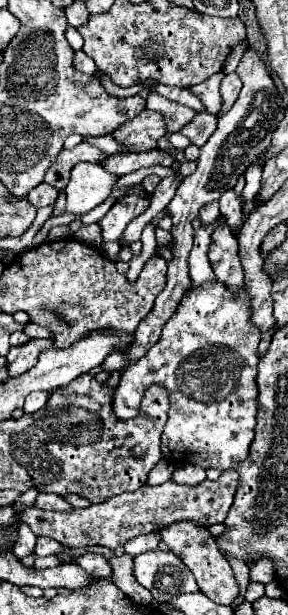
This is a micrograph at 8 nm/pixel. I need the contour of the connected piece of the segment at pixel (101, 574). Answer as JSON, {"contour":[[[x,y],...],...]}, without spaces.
{"contour":[[[83,553],[81,557],[77,557],[75,563],[81,565],[87,573],[91,573],[91,575],[95,575],[99,579],[107,579],[111,575],[109,561],[99,553]]]}

